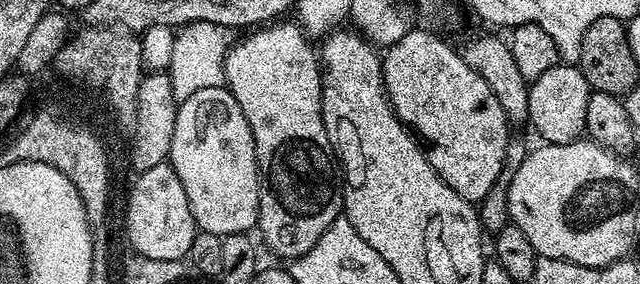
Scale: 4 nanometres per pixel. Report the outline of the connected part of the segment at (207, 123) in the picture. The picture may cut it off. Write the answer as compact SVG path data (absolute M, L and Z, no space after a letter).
M226 85L201 88L193 96L182 99L177 106L177 120L173 126L173 140L169 164L185 188L193 220L199 230L225 234L245 234L256 229L259 220L259 161L255 155L253 132L241 104L232 96Z

